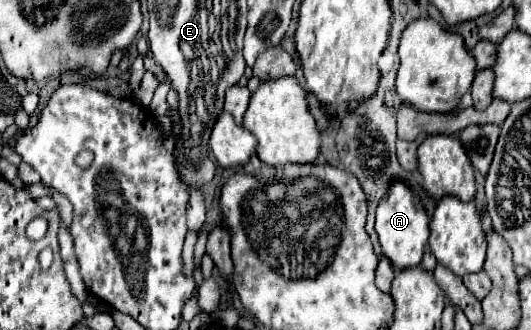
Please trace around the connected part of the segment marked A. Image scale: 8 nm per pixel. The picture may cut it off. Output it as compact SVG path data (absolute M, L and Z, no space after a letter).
M394 183L386 197L386 205L378 205L376 209L376 233L382 245L382 253L390 259L396 269L416 267L422 261L424 247L428 243L428 215L420 203L416 203L416 195L404 183Z

